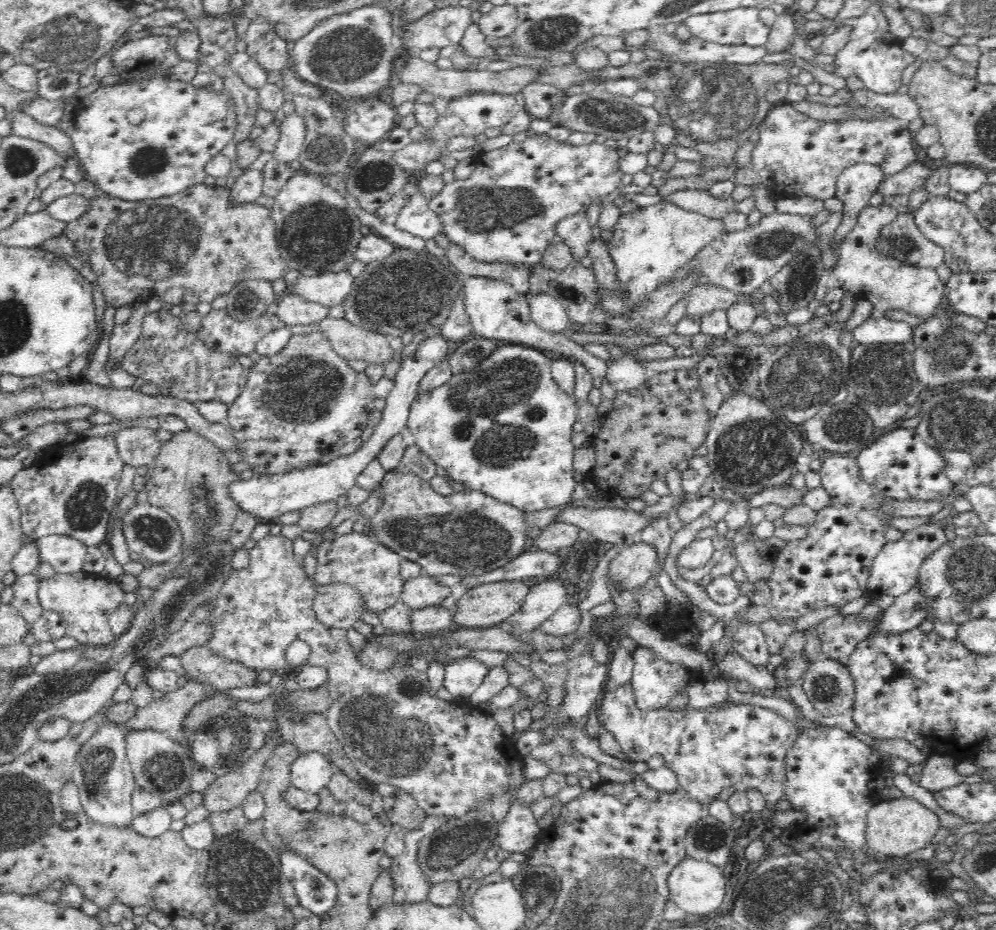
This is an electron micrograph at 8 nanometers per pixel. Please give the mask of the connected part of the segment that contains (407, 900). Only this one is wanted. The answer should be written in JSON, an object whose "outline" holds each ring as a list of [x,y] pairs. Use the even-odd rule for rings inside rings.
{"outline":[[[427,815],[419,825],[412,830],[405,832],[403,854],[400,854],[397,858],[394,858],[392,866],[388,868],[388,871],[393,874],[395,891],[393,892],[393,904],[402,906],[402,904],[415,904],[418,902],[428,901],[428,893],[430,883],[426,876],[423,874],[419,863],[417,862],[417,855],[419,852],[420,841],[426,836],[432,836],[435,830],[438,830],[442,825],[448,821],[446,816]]]}

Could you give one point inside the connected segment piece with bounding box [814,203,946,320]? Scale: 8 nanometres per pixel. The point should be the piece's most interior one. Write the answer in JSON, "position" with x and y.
{"position":[888,283]}

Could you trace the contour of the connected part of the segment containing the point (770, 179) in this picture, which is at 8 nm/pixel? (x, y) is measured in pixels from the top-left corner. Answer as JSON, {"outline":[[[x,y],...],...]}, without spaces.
{"outline":[[[778,103],[766,115],[759,125],[759,142],[751,152],[751,164],[738,168],[735,172],[736,184],[751,186],[756,190],[760,184],[772,192],[776,198],[786,195],[810,196],[826,200],[835,196],[837,178],[848,166],[863,162],[885,166],[884,176],[890,176],[904,170],[916,162],[916,153],[912,145],[912,136],[908,129],[909,121],[894,116],[882,120],[850,120],[844,124],[832,124],[828,120],[816,120],[804,112],[798,111],[791,104]]]}

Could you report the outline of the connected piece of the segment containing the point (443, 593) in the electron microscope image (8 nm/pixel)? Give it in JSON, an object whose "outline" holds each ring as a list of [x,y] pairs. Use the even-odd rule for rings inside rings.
{"outline":[[[420,574],[416,578],[403,582],[399,599],[411,609],[440,604],[451,595],[451,587],[436,582],[433,577]]]}

